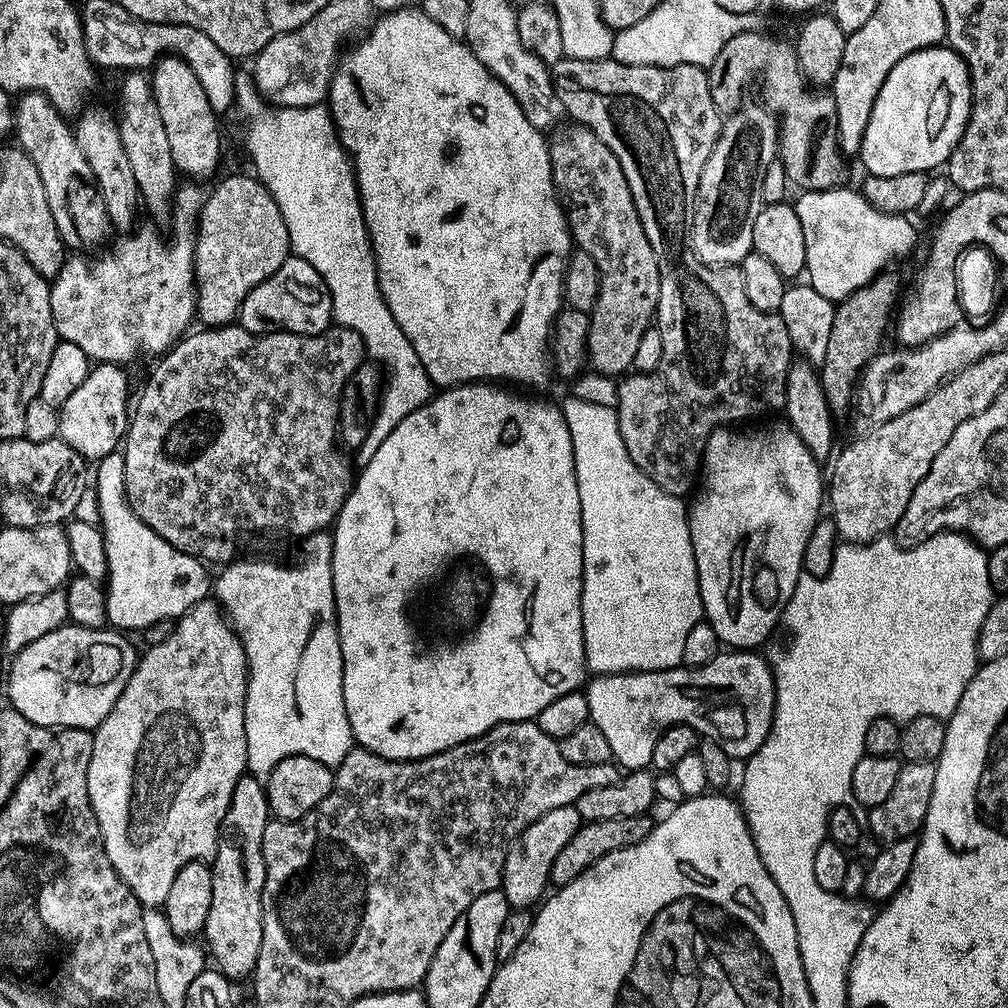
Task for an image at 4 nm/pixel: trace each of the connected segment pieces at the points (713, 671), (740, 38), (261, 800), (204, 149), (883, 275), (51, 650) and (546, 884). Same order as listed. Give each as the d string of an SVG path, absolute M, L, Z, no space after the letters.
M724 650L704 665L677 666L660 672L626 672L600 674L586 688L588 714L598 730L606 734L606 742L612 747L612 760L624 770L644 770L651 765L654 742L670 726L685 724L703 739L713 740L731 758L747 761L766 742L772 729L772 715L776 709L776 683L772 666L760 657L756 650Z
M761 30L743 32L718 50L718 58L707 65L710 82L710 98L721 114L731 114L740 107L744 87L751 76L760 76L764 83L763 99L778 117L780 126L779 163L784 165L789 185L806 192L817 192L845 183L844 163L846 157L840 150L836 129L836 103L831 91L813 90L800 70L793 45L775 40Z
M251 774L241 776L238 786L234 786L226 818L220 827L216 854L210 861L212 897L210 914L206 914L206 926L202 933L207 955L211 963L212 960L216 963L213 964L215 971L233 982L247 981L255 973L258 954L262 950L262 894L266 882L262 834L266 834L269 819L265 785Z
M165 54L150 72L154 102L158 102L158 111L162 114L162 123L170 142L170 154L174 154L177 173L188 178L212 176L220 164L220 124L218 113L210 106L202 82L181 56Z
M880 271L874 279L866 282L866 286L854 290L854 294L835 305L836 312L827 343L826 358L818 368L821 388L833 414L844 412L847 408L849 411L853 407L856 386L864 375L864 368L881 351L883 344L880 343L884 340L884 331L887 328L889 331L890 319L901 295L900 276L892 271Z
M71 622L50 634L42 634L38 642L30 642L20 652L15 653L12 669L8 672L7 703L18 710L30 722L43 728L83 728L95 730L110 714L114 702L126 690L126 682L136 669L138 652L132 649L127 635L104 628L79 628Z
M575 804L558 806L558 810L550 810L550 814L542 814L542 818L526 826L526 830L522 830L519 836L508 845L506 862L500 875L500 888L509 909L532 910L545 899L550 888L550 866L554 866L554 858L558 858L562 846L566 846L566 842L570 842L570 838L578 834L581 823Z

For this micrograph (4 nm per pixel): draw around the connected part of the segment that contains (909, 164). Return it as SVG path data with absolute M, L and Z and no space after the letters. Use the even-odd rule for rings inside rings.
M947 46L923 48L898 62L894 70L882 82L882 90L878 90L878 98L874 102L874 110L870 110L870 122L866 122L866 134L862 138L862 146L858 160L864 163L867 175L893 177L898 174L909 174L915 171L931 173L931 168L947 165L954 146L962 138L966 130L966 122L970 118L972 105L972 83L964 59L955 50Z

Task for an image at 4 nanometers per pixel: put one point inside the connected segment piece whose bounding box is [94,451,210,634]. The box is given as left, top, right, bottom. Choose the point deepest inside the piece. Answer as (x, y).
(148, 580)

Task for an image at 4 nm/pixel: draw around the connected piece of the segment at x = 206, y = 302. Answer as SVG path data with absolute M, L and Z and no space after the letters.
M252 174L226 177L217 186L216 193L205 199L196 229L196 249L192 268L196 271L196 316L201 320L201 325L231 325L239 317L242 302L248 297L250 290L266 282L266 278L270 278L270 274L274 274L289 255L286 222L270 190L266 190L264 183Z

